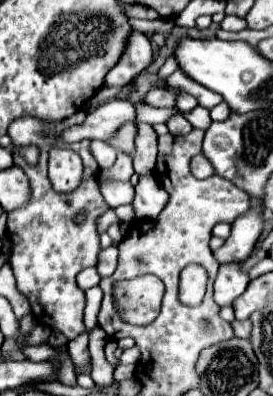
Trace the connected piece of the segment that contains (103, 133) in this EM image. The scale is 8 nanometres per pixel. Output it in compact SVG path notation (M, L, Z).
M112 100L98 106L94 112L86 116L86 120L78 126L72 126L62 132L64 142L80 142L80 140L108 140L114 130L118 130L124 122L134 120L134 106L128 100Z

